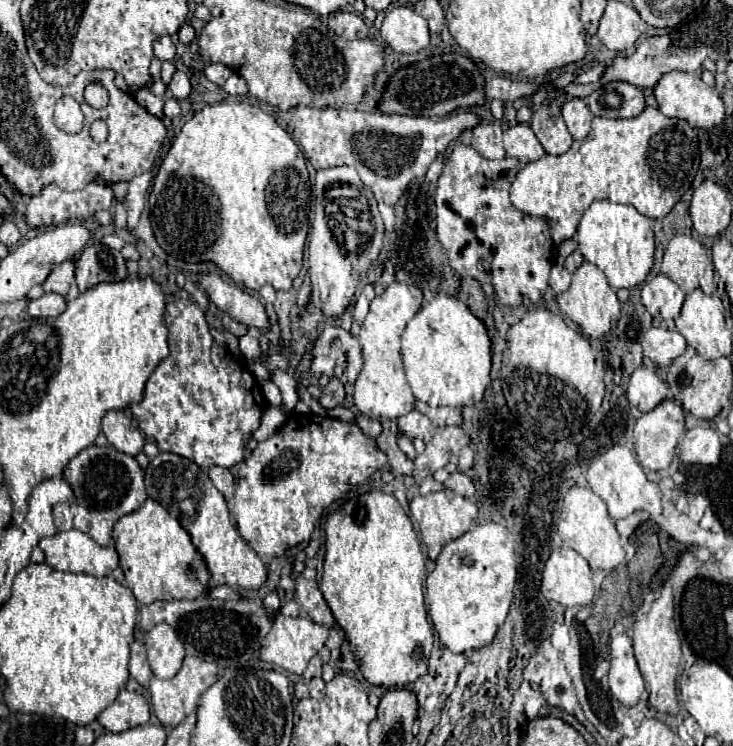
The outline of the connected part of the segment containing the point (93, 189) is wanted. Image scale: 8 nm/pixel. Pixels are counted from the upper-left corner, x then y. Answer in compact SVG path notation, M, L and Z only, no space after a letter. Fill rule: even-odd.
M91 180L83 190L77 190L77 192L65 192L61 190L57 184L49 184L49 186L43 186L39 196L31 196L29 204L27 204L27 212L25 212L25 220L29 226L37 228L37 226L57 226L61 222L67 222L71 218L89 218L93 216L95 210L109 210L111 204L113 204L113 190L111 190L111 184L101 184L97 180Z

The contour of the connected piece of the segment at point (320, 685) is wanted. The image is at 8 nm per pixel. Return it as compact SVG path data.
M313 678L309 682L309 694L315 700L321 700L325 696L325 682L323 682L323 678Z

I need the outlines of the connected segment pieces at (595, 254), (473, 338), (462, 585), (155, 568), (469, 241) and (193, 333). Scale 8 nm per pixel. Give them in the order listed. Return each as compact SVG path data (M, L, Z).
M609 200L593 202L579 222L577 242L583 258L599 266L605 272L609 286L615 290L643 284L653 268L655 244L653 244L651 220L639 214L633 206L613 204Z
M439 294L407 324L401 336L405 378L417 400L429 406L475 406L491 384L491 336L481 318L457 298Z
M495 522L477 524L469 532L459 536L457 540L443 546L439 558L435 560L435 570L427 576L425 596L427 596L427 612L429 612L431 622L439 634L439 640L451 652L477 650L477 648L491 644L497 628L505 622L517 580L515 548L517 548L515 534Z
M147 498L141 508L123 516L113 528L113 540L119 556L119 565L125 572L129 590L141 606L155 600L193 600L209 590L209 572L191 538L181 528L179 520Z
M457 144L447 158L443 172L437 180L435 206L437 206L437 238L447 250L451 266L467 276L473 276L481 284L489 282L495 288L499 302L507 306L529 306L537 304L549 282L549 270L553 266L555 250L553 240L549 238L549 228L545 220L527 216L513 208L509 202L509 186L519 172L519 162L515 158L487 160L473 146Z
M179 300L179 302L167 304L165 322L169 328L171 352L149 376L145 392L143 392L143 400L137 404L131 404L129 410L139 422L139 430L147 438L151 438L159 450L189 458L203 470L209 470L211 466L231 468L243 460L245 446L253 430L259 428L259 420L265 406L261 386L251 376L251 372L243 368L241 362L227 356L225 348L221 348L221 356L219 356L219 352L215 350L215 340L209 332L205 314L193 300Z

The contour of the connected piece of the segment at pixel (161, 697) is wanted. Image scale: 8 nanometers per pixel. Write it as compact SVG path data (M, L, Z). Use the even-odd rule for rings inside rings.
M185 656L183 660L183 668L179 670L179 674L175 678L169 680L159 680L153 678L149 684L149 692L151 692L151 706L155 716L159 718L159 722L167 728L175 728L189 712L195 710L199 696L217 682L217 664L207 662L203 658L195 658L195 656Z

